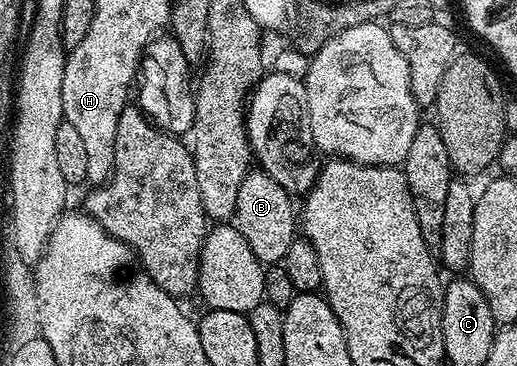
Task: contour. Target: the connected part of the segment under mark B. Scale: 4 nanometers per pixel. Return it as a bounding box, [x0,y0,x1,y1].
[233,169,297,264]

